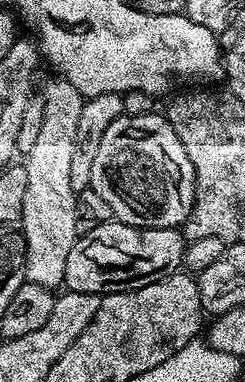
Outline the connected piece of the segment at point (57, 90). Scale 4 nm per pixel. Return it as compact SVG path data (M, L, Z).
M53 76L40 95L43 100L43 124L35 145L24 159L27 172L27 196L23 196L20 225L25 236L25 280L40 286L57 288L65 281L67 252L77 243L78 191L71 188L71 156L79 132L79 115L85 98L67 79Z

